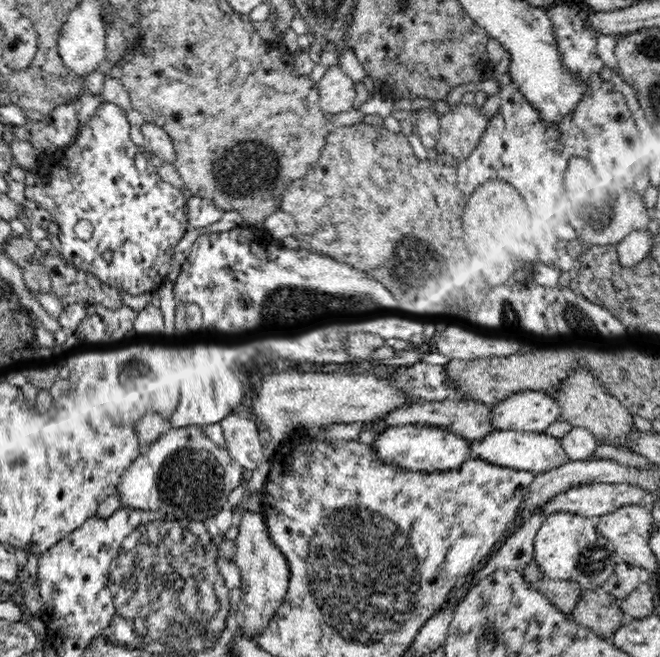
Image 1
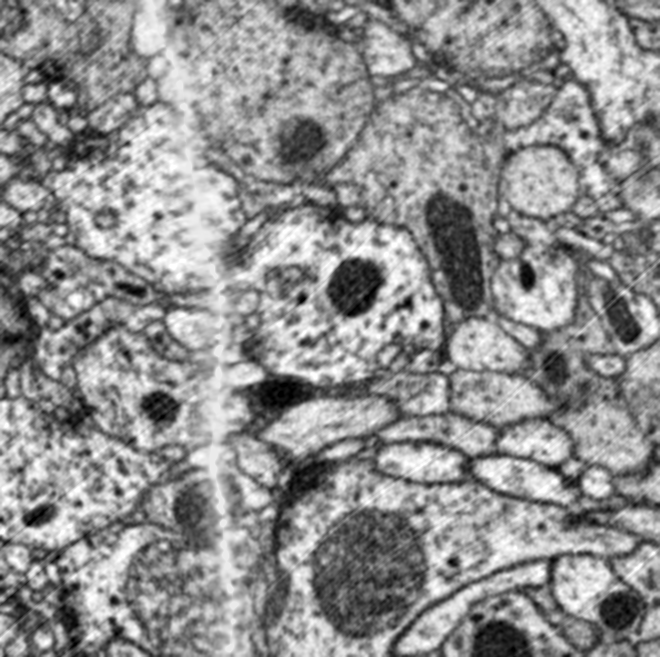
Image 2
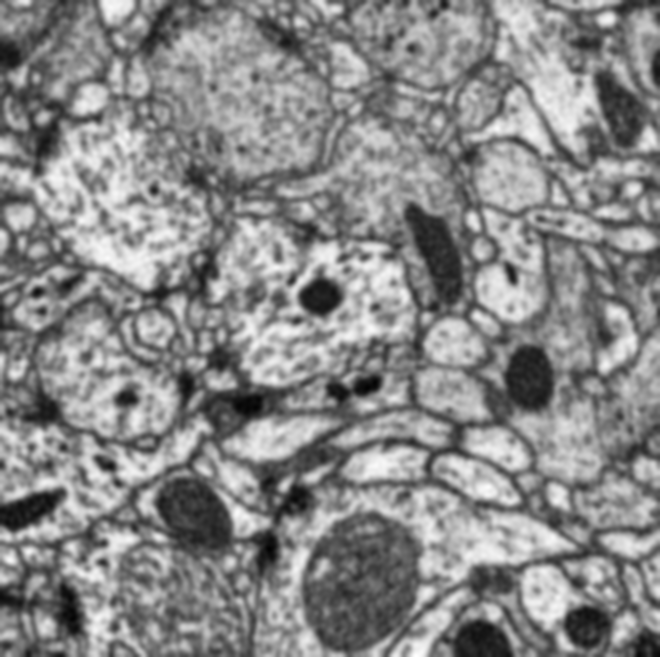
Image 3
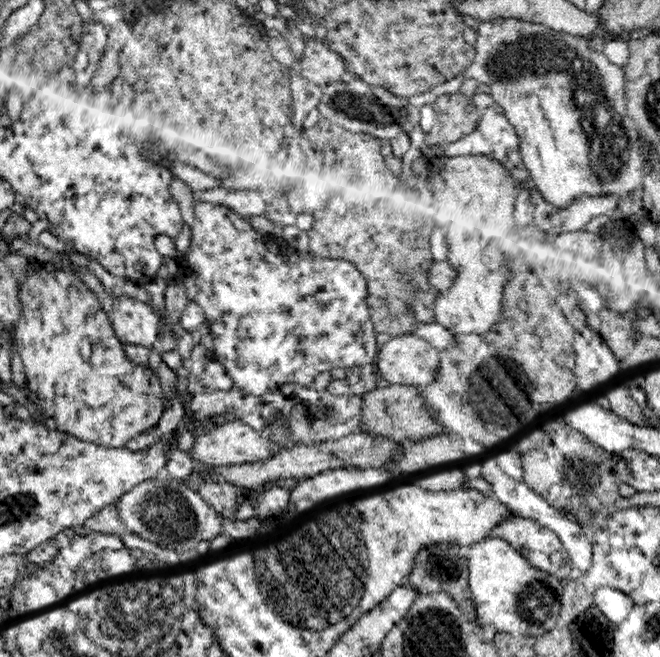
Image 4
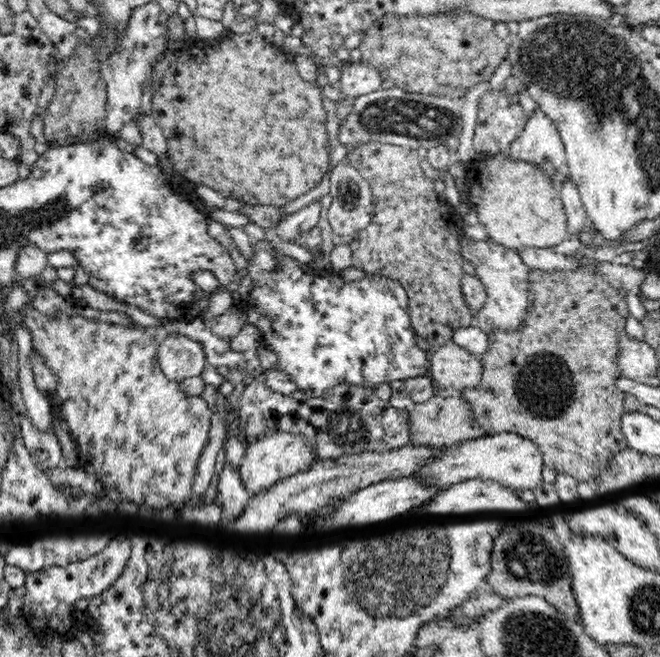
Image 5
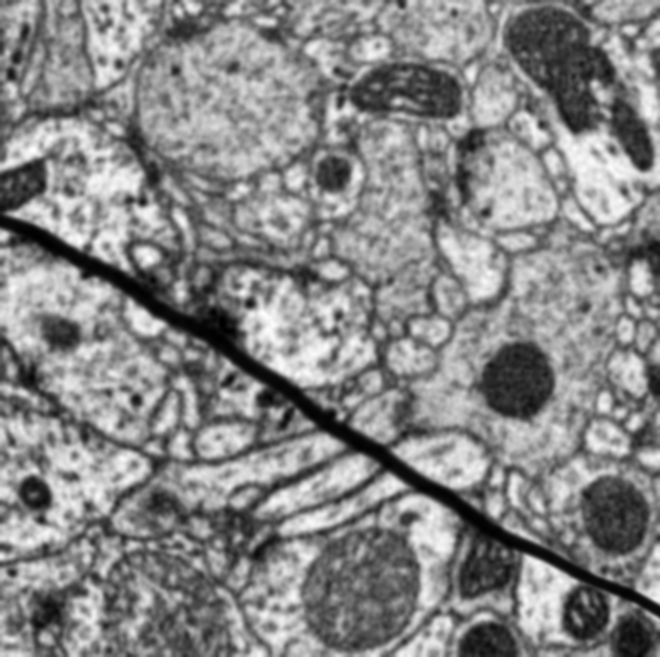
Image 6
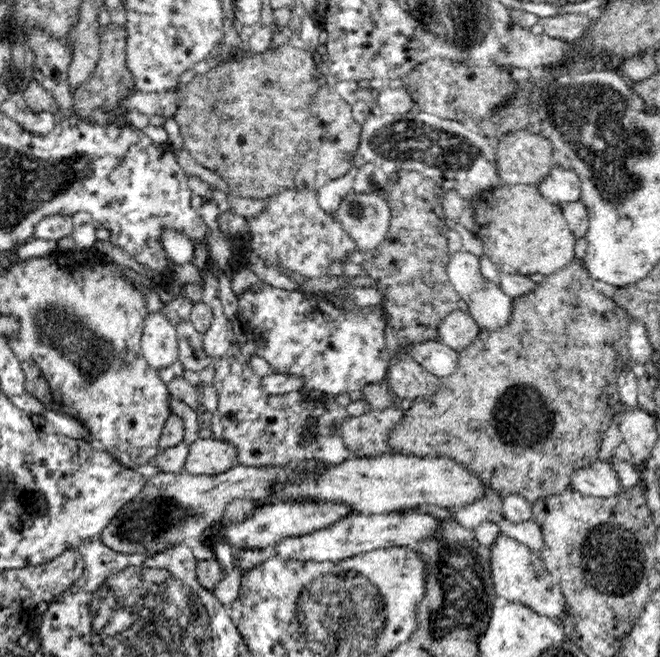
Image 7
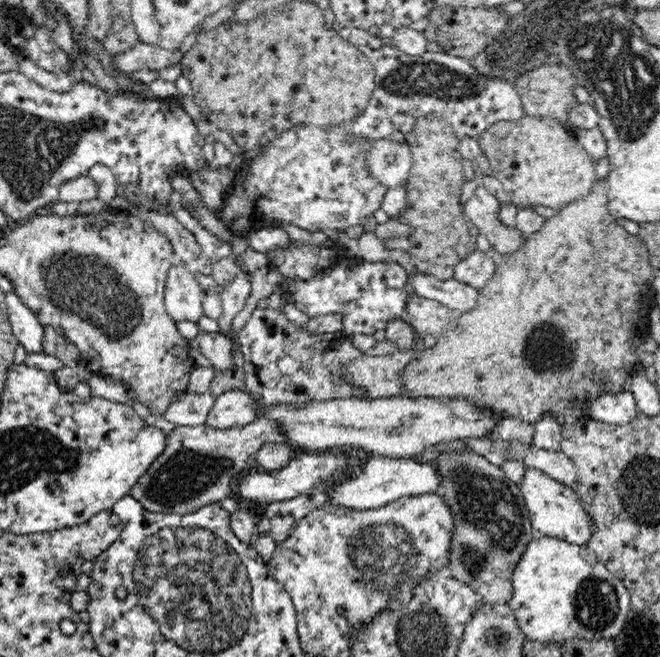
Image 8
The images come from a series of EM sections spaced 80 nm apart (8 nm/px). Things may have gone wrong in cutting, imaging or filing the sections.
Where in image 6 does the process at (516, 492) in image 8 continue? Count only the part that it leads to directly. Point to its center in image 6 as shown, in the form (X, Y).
(484, 572)

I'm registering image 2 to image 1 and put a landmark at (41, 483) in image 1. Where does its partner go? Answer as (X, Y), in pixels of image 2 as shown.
(53, 493)

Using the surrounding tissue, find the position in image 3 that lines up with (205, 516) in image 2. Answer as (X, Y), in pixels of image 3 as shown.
(182, 516)

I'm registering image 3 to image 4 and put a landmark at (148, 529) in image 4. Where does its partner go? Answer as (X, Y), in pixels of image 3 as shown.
(183, 529)

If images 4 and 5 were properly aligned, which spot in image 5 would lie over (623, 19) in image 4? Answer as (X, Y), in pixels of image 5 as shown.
(656, 1)

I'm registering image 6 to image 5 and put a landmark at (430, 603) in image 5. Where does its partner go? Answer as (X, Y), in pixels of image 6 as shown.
(400, 635)

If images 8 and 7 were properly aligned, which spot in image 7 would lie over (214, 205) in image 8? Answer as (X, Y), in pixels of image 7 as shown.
(195, 253)

